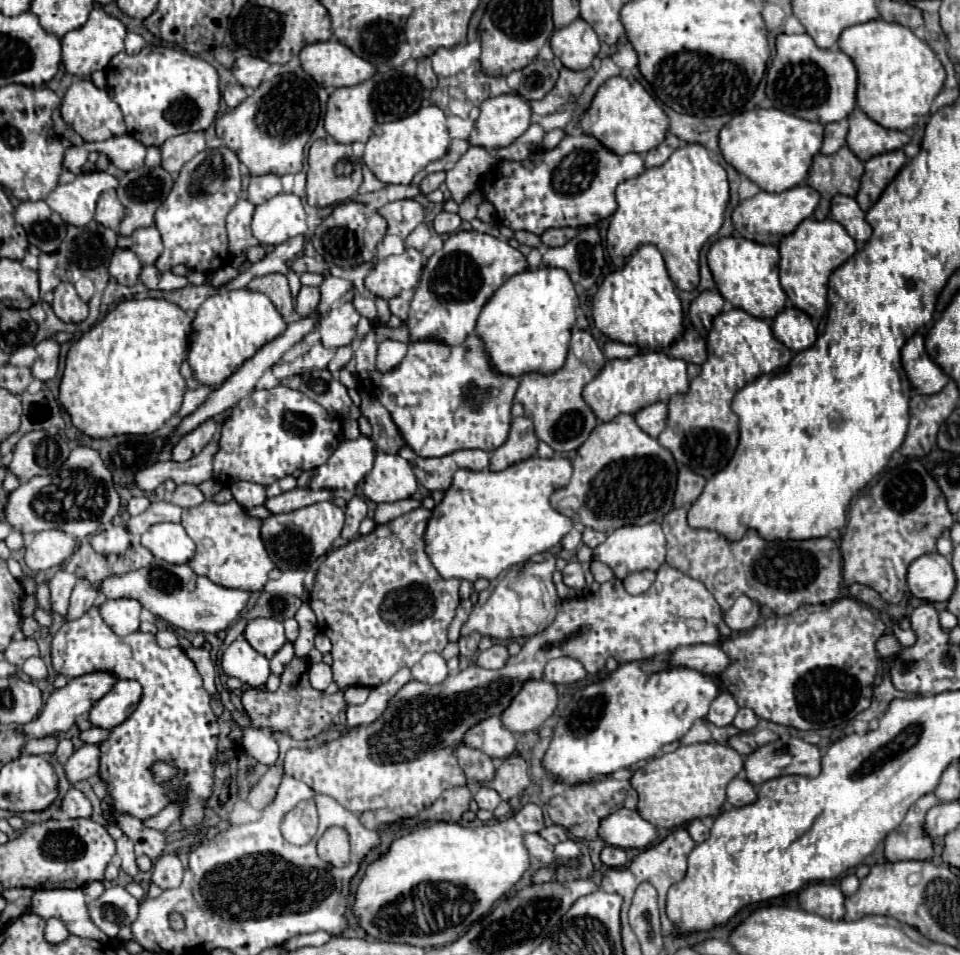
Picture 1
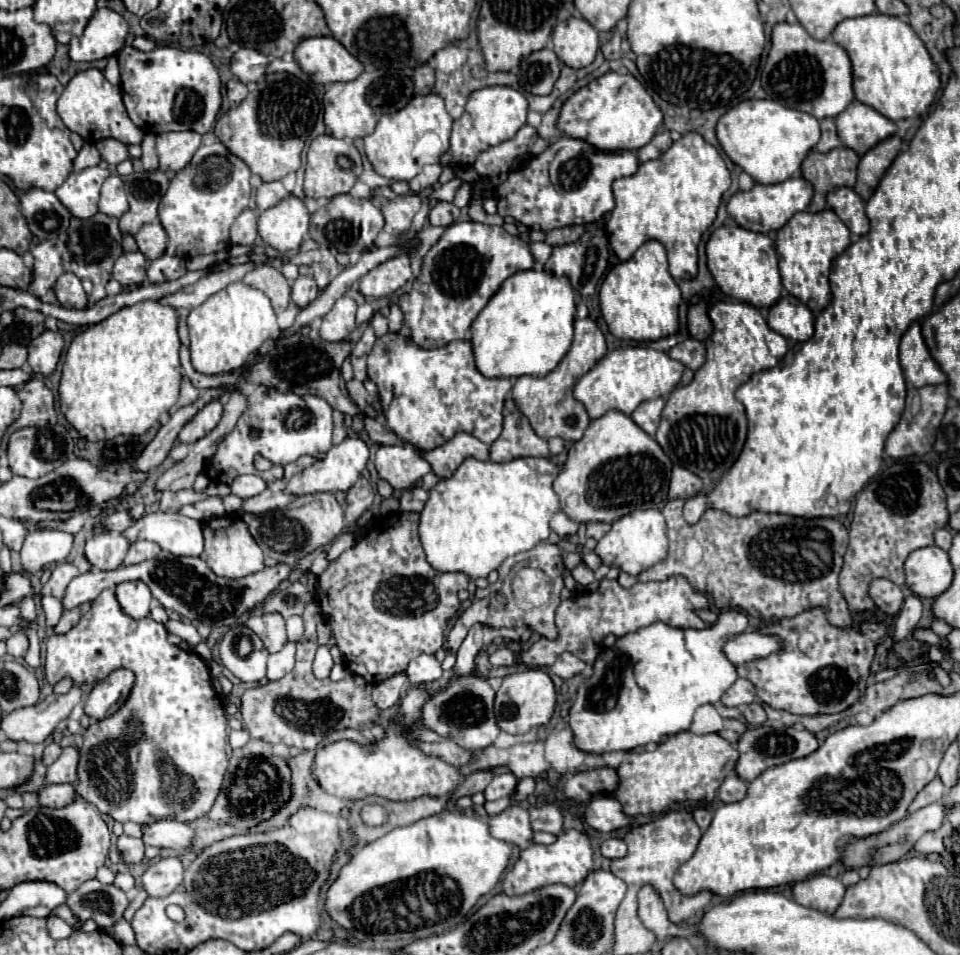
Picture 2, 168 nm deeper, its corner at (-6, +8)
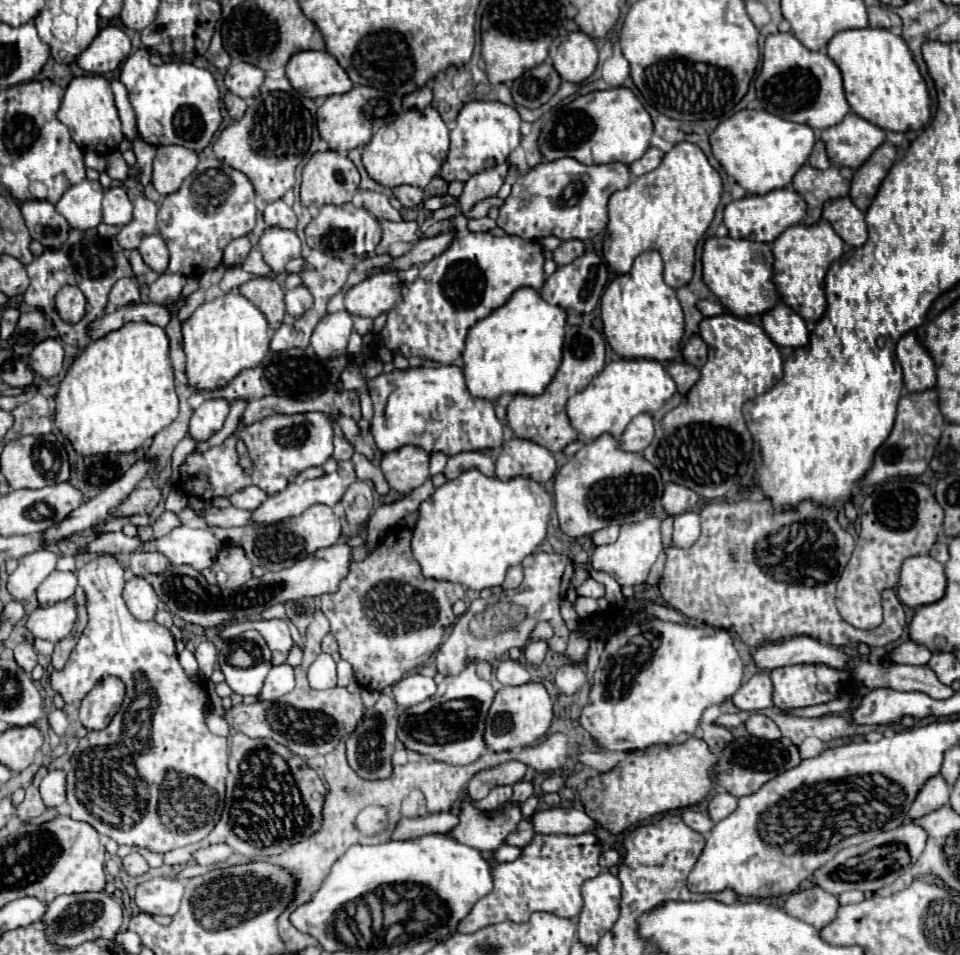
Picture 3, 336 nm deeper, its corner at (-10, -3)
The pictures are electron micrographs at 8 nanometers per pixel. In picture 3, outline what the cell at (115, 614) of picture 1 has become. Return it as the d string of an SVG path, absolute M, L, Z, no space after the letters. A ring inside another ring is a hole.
M131 578L125 584L123 590L123 600L129 608L129 612L137 618L137 620L153 620L157 606L159 606L159 598L155 596L151 584L145 578Z

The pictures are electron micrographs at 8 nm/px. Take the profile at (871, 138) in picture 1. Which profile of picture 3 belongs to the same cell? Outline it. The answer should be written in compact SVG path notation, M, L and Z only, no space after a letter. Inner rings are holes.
M849 112L843 122L823 130L821 140L827 144L827 152L831 152L831 162L835 166L857 170L887 140L887 136L879 126Z

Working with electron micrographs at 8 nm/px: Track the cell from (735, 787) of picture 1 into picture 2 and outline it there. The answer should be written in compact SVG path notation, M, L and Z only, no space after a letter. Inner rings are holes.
M731 773L719 787L717 797L721 803L735 803L735 801L741 801L745 793L747 793L747 783L741 781L735 773Z

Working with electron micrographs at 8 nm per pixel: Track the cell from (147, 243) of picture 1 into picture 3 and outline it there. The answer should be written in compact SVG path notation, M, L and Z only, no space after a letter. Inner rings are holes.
M161 234L145 236L141 240L139 252L141 252L145 264L151 266L157 274L163 274L167 270L167 266L169 266L169 250L167 250L165 240L161 238Z

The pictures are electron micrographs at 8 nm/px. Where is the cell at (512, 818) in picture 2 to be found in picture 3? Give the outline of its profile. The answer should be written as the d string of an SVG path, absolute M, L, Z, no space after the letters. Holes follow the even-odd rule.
M467 800L461 804L459 828L449 834L455 836L455 840L463 840L463 844L471 844L471 848L492 854L505 844L507 836L517 828L517 822L521 818L523 816L519 812L519 806L505 806L499 816L487 818L485 812L477 810L473 802Z

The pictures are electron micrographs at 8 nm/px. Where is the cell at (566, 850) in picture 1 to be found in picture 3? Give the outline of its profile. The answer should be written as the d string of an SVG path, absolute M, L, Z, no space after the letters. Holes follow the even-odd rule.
M505 844L503 848L499 848L499 852L495 852L495 860L497 862L511 862L511 860L517 860L521 854L523 854L523 848Z

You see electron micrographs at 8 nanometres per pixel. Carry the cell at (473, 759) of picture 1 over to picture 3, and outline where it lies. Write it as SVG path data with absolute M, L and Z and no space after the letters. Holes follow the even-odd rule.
M321 610L315 612L313 622L307 626L305 634L305 650L303 662L295 668L295 688L273 702L257 702L257 704L237 704L227 710L225 718L229 726L243 732L249 738L271 738L281 746L289 748L291 754L309 760L319 754L331 752L341 740L349 738L351 732L359 728L365 718L365 706L361 694L351 694L347 688L331 688L331 690L313 690L307 682L307 668L321 652L321 638L329 632L329 620Z

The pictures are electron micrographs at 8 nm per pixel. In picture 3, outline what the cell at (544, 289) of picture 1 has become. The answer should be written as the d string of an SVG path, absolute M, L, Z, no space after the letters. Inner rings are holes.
M535 288L515 290L507 304L479 320L467 336L463 372L469 392L487 400L497 400L503 392L527 392L531 396L543 392L563 358L565 324L567 312L561 306L547 304Z

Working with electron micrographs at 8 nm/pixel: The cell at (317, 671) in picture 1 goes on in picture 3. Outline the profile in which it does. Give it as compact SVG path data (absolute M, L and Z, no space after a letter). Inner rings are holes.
M319 654L317 660L309 666L309 684L315 690L327 690L337 684L335 662L329 654Z

